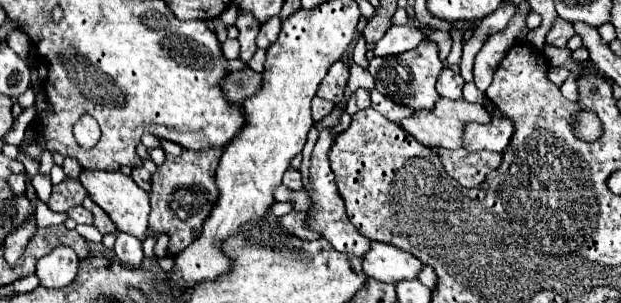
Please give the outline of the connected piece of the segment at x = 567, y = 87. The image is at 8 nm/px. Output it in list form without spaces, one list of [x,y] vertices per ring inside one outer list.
[[[570,74],[570,76],[566,79],[566,81],[561,86],[561,92],[564,93],[565,98],[567,100],[578,100],[578,88],[576,78],[574,75]]]

